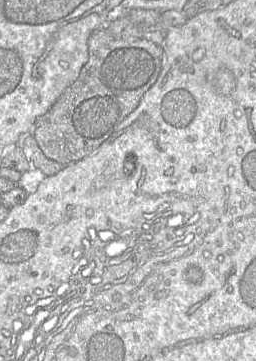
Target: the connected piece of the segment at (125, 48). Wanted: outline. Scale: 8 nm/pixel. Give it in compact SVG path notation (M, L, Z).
M101 28L94 31L88 41L88 60L82 67L77 79L65 89L52 107L45 114L39 116L35 121L31 134L45 156L67 166L94 153L101 144L114 133L118 125L137 108L143 95L156 82L163 65L163 58L163 47L145 38L119 39L112 36L107 28Z

